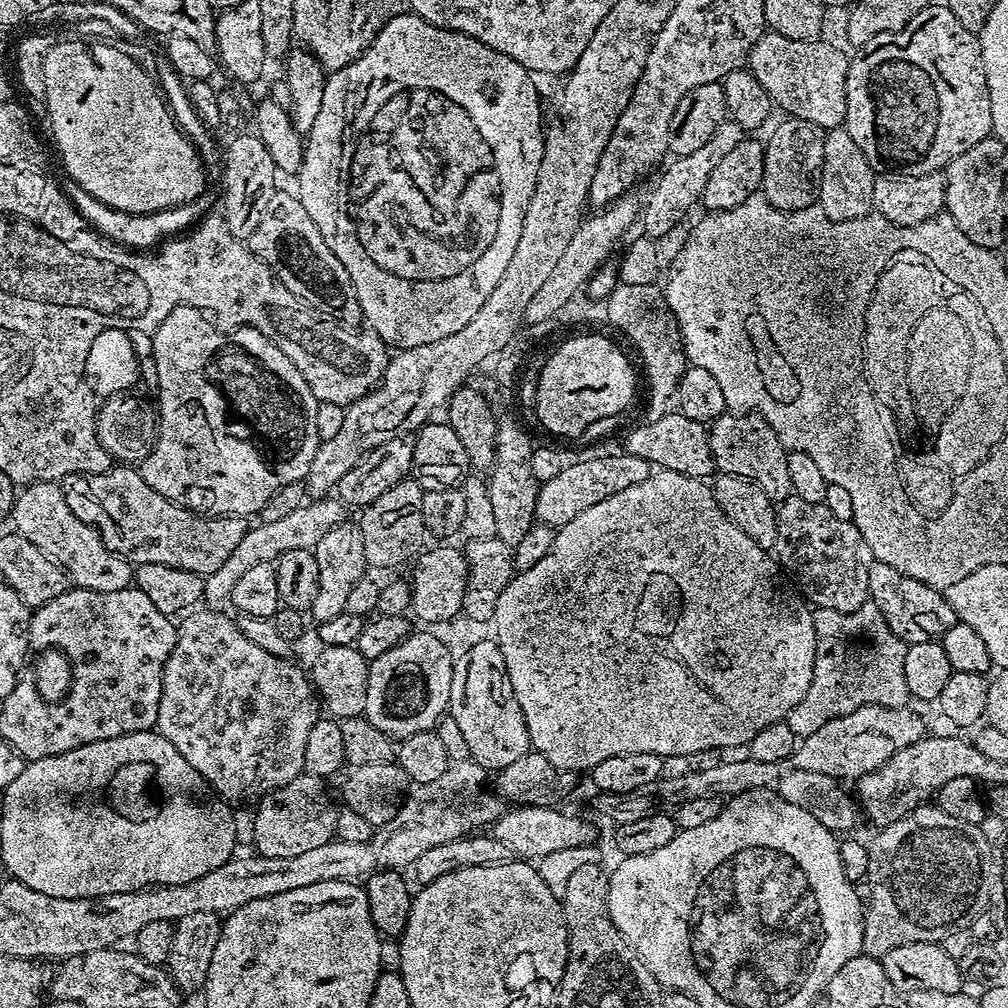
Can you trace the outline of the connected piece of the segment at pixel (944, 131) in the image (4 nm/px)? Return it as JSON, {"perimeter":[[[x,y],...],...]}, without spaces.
{"perimeter":[[[929,3],[923,8],[902,30],[887,32],[876,36],[870,43],[863,45],[861,56],[852,56],[848,61],[848,77],[846,78],[846,114],[842,127],[849,132],[849,137],[854,146],[864,155],[864,160],[876,174],[891,174],[901,178],[913,178],[925,176],[931,172],[943,173],[958,154],[966,154],[970,146],[978,146],[978,142],[989,139],[993,135],[992,115],[990,114],[990,90],[986,78],[986,66],[982,62],[982,50],[980,38],[975,32],[971,32],[954,14],[954,10],[948,8],[947,3]]]}

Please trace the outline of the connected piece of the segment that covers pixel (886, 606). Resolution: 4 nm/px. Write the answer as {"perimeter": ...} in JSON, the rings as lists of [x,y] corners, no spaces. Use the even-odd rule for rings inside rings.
{"perimeter":[[[873,562],[870,566],[868,594],[871,602],[881,610],[886,625],[906,645],[939,641],[946,630],[958,622],[955,610],[941,589],[931,588],[909,576],[903,576],[893,567],[879,562]]]}

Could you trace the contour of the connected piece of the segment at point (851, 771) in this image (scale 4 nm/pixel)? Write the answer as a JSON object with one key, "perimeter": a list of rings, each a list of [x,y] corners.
{"perimeter":[[[864,705],[844,717],[834,718],[815,730],[814,734],[803,737],[797,743],[795,752],[786,761],[787,767],[789,769],[812,770],[814,774],[826,774],[837,782],[845,782],[844,780],[859,781],[860,777],[866,775],[867,772],[878,770],[886,761],[894,758],[894,754],[898,754],[898,750],[925,739],[924,724],[920,721],[919,714],[911,712],[911,710],[912,708],[908,706],[888,709],[880,705]]]}

